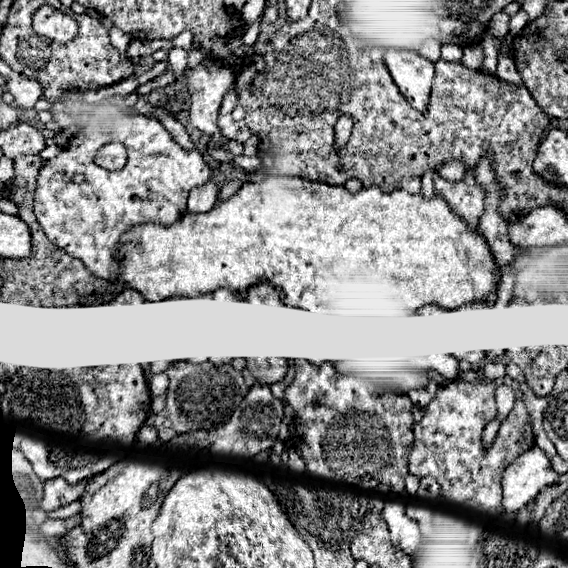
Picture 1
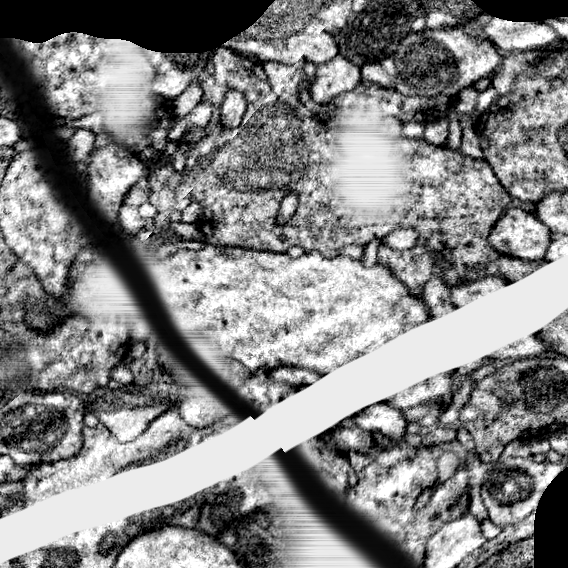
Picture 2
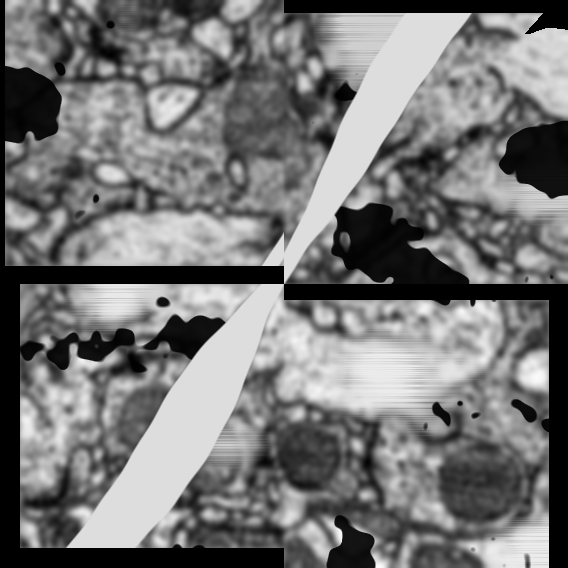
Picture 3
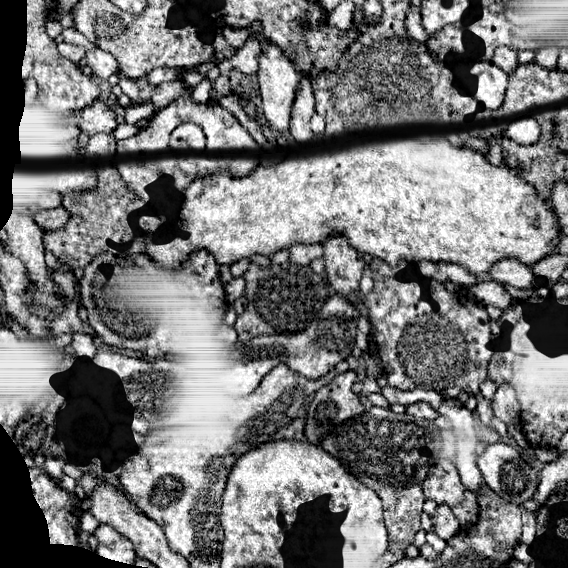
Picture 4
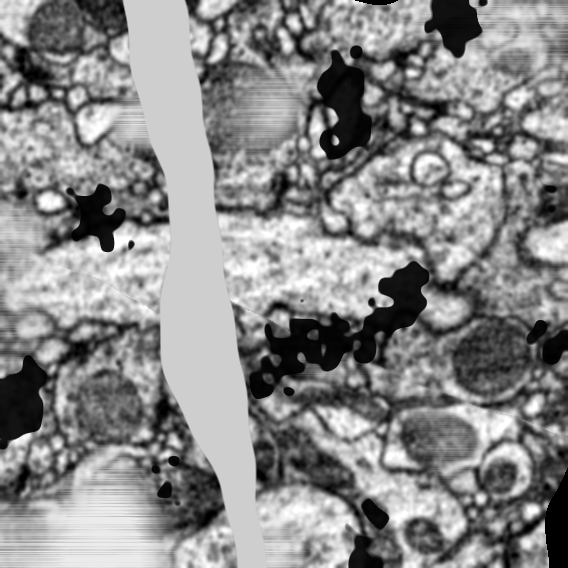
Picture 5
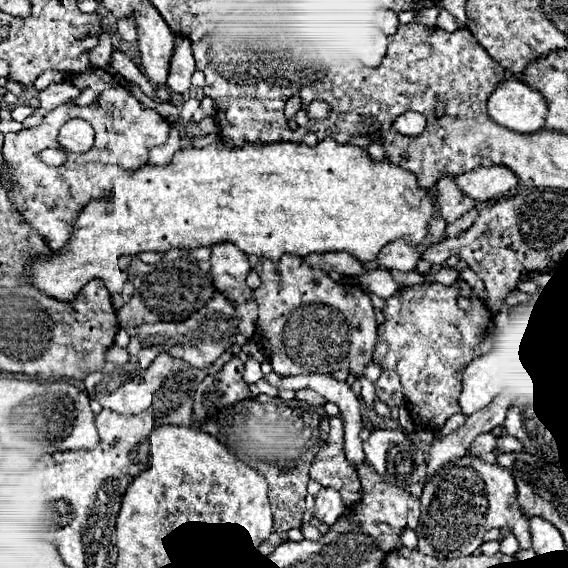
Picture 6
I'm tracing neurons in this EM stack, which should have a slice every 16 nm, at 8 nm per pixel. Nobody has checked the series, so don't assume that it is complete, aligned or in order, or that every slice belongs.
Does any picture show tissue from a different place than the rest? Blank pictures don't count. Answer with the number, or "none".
none

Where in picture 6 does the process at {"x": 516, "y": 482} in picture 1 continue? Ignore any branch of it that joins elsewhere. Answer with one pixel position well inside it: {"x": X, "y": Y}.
{"x": 487, "y": 376}

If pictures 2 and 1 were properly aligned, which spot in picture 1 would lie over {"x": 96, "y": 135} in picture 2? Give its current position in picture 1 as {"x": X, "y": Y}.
{"x": 187, "y": 54}

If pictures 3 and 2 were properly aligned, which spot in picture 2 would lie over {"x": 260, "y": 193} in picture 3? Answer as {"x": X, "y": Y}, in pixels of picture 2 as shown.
{"x": 257, "y": 229}

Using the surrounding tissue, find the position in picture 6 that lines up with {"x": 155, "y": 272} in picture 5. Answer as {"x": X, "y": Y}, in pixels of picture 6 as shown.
{"x": 295, "y": 192}

